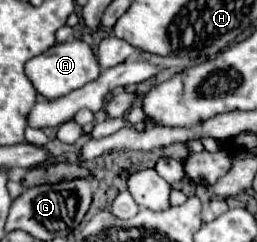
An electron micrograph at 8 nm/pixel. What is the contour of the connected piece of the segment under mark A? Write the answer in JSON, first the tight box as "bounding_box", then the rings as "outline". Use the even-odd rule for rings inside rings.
{"bounding_box":[25,39,101,99],"outline":[[[69,39],[65,43],[53,45],[45,53],[29,59],[25,63],[25,75],[29,77],[29,81],[33,83],[37,93],[41,93],[45,99],[57,99],[57,97],[71,93],[73,89],[79,89],[79,87],[95,81],[101,75],[101,69],[99,69],[99,63],[97,63],[91,47],[85,41]]]}

